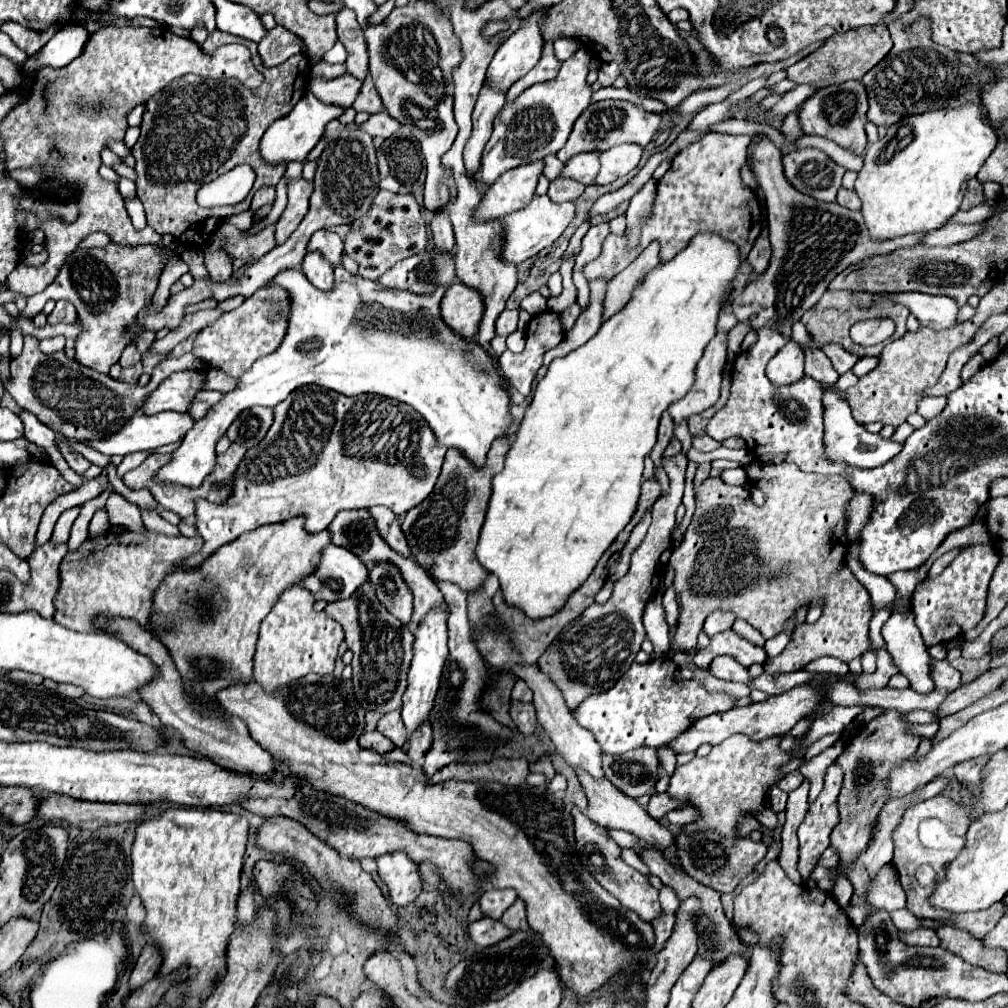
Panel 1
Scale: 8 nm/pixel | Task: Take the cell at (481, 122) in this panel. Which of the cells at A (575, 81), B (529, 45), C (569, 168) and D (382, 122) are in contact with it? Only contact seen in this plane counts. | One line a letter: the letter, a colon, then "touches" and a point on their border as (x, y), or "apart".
A: touches (489, 138)
B: touches (494, 89)
C: apart
D: apart

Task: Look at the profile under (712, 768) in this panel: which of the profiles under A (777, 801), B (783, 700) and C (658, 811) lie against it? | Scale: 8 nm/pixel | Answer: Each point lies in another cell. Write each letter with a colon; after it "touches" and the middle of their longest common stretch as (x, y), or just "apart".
A: touches (767, 794)
B: touches (747, 737)
C: touches (672, 798)

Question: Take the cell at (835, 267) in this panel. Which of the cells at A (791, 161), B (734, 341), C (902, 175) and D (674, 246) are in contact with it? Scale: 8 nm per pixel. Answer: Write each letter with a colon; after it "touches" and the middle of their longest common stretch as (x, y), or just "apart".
A: touches (798, 189)
B: touches (749, 323)
C: touches (884, 239)
D: touches (746, 285)

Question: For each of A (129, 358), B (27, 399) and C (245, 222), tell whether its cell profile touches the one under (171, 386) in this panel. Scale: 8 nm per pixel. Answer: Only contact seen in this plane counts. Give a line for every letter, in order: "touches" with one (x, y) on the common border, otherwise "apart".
A: apart
B: touches (164, 379)
C: apart

